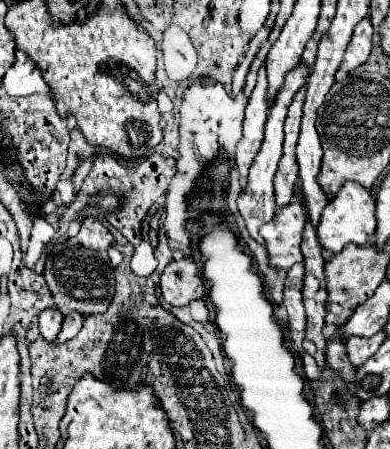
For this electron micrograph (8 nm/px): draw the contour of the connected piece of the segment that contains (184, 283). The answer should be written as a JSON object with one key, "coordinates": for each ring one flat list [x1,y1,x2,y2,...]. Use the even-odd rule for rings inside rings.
{"coordinates":[[183,258,179,262,171,262,165,266,161,274,161,292,163,298,173,306,187,306,193,300,203,298,205,288,201,280,201,272,191,258]]}

